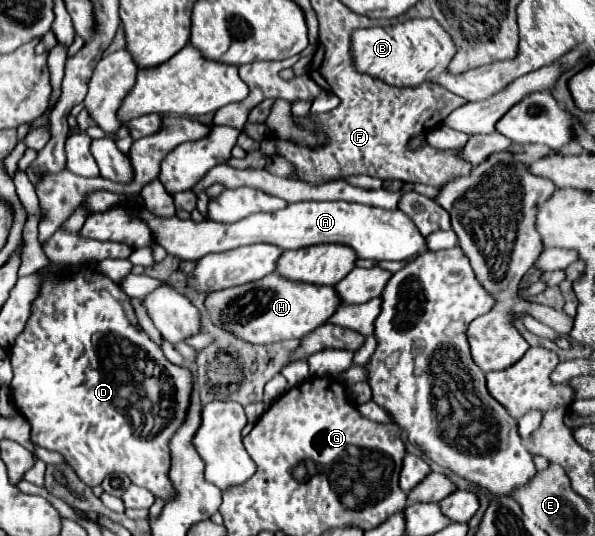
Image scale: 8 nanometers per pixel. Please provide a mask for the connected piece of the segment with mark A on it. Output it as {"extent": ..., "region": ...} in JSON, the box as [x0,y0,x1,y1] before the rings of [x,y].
{"extent":[139,202,425,262],"region":[[[295,202],[277,212],[251,214],[235,224],[219,224],[213,220],[195,224],[193,220],[179,220],[177,216],[157,218],[147,210],[139,216],[149,224],[157,244],[161,244],[169,254],[191,262],[209,252],[223,252],[249,244],[273,244],[283,250],[299,250],[315,244],[345,244],[351,246],[359,258],[407,260],[425,244],[417,226],[405,218],[401,210],[383,210],[353,202]]]}

